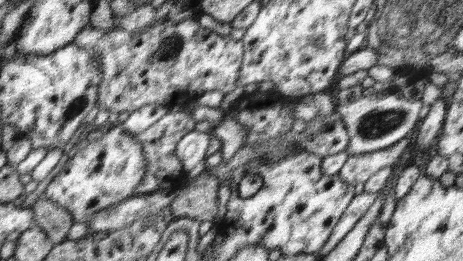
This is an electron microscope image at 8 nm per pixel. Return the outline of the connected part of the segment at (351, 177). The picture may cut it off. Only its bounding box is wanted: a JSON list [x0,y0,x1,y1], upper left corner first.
[338,138,414,183]

